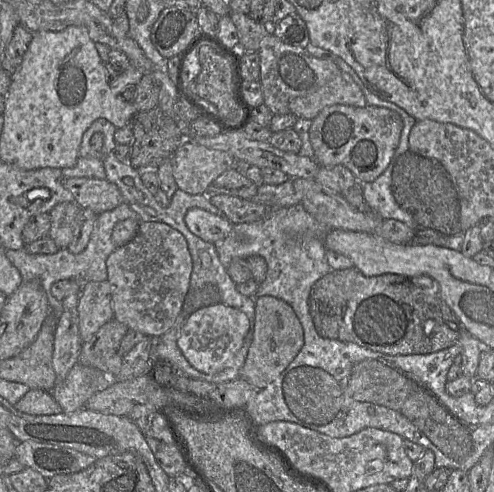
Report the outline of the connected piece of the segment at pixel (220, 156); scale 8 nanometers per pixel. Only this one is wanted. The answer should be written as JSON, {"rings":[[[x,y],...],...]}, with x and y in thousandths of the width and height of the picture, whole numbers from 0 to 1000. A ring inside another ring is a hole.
{"rings":[[[374,283],[348,315],[350,360],[364,386],[417,394],[425,374],[476,331],[478,323],[462,309]]]}

